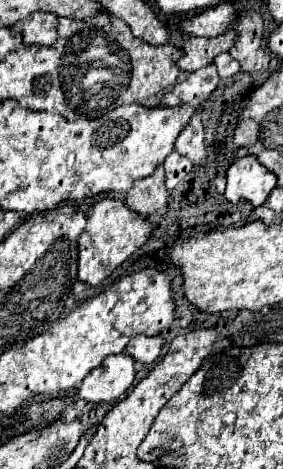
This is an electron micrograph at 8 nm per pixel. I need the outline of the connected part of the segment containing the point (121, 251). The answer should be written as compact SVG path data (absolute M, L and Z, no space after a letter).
M99 200L87 216L87 228L79 238L79 280L91 286L101 284L111 272L121 266L135 250L139 250L151 236L151 224L147 218L133 214L121 200Z

